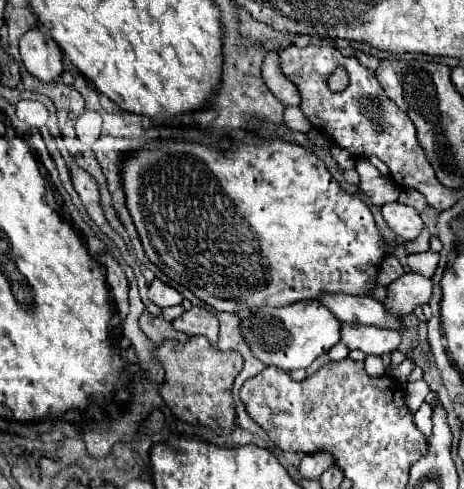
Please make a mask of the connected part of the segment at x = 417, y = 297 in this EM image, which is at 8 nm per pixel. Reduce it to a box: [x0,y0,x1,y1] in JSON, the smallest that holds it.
[382,273,432,319]

